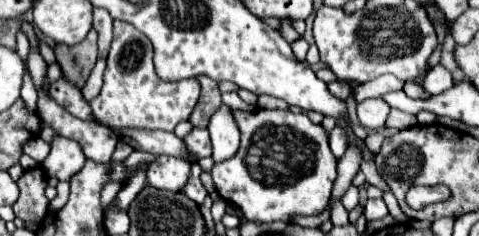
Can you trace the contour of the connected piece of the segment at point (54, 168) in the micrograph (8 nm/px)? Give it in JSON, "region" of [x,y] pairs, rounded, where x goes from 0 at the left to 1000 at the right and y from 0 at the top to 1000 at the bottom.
{"region":[[[115,576],[106,593],[106,644],[86,686],[86,712],[98,746],[111,746],[119,763],[144,763],[165,712],[177,695],[177,653],[169,619],[144,585]]]}

